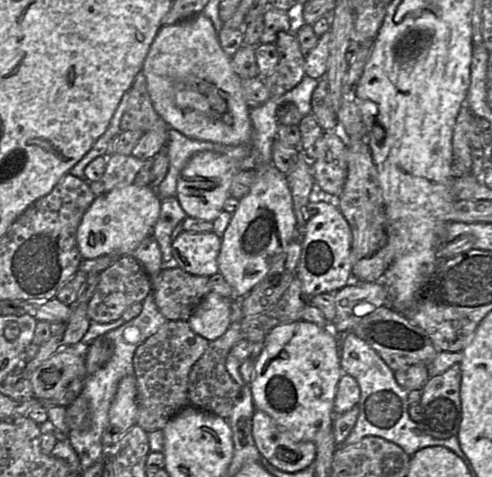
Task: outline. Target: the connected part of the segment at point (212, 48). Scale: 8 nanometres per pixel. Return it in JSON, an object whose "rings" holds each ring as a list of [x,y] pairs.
{"rings":[[[203,13],[161,27],[145,59],[143,72],[153,106],[169,128],[177,129],[193,139],[224,145],[239,145],[250,141],[250,107],[242,91],[242,79],[234,72],[231,57],[223,51],[213,23]]]}

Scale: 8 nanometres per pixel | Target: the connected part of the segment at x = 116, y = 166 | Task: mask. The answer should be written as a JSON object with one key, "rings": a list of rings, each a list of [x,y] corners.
{"rings":[[[112,154],[107,157],[105,172],[100,180],[89,182],[90,188],[96,196],[112,189],[132,184],[137,173],[144,167],[146,160],[132,155]]]}

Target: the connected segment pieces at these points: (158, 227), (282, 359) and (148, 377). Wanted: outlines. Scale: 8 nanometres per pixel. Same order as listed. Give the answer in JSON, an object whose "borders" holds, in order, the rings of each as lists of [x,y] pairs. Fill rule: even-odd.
{"borders":[[[[176,196],[161,200],[160,215],[153,229],[153,237],[159,244],[162,262],[165,263],[173,259],[171,234],[174,228],[186,217],[187,214]]],[[[304,320],[277,325],[266,336],[255,361],[255,377],[250,384],[254,406],[271,416],[296,440],[316,442],[322,431],[332,429],[334,401],[342,374],[340,342],[333,331]]],[[[172,320],[165,322],[137,348],[133,358],[137,379],[137,425],[147,433],[163,430],[171,418],[190,405],[189,374],[209,343],[191,329],[188,321]]]]}

